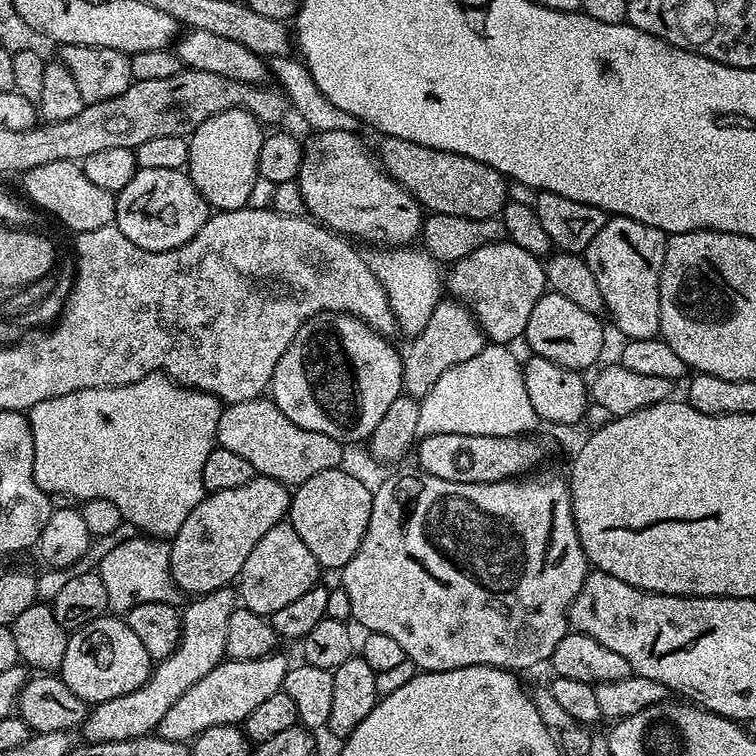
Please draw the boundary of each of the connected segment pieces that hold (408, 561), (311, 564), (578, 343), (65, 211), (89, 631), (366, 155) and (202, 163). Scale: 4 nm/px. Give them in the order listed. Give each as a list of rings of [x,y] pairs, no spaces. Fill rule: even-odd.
[[[413,470],[404,472],[401,476],[392,476],[380,485],[375,485],[370,522],[366,526],[362,546],[358,546],[354,558],[350,558],[350,562],[342,569],[342,586],[350,594],[352,620],[360,623],[368,632],[387,634],[389,638],[396,639],[402,645],[405,657],[413,660],[417,669],[425,672],[458,670],[483,664],[521,670],[520,668],[532,668],[543,660],[544,663],[551,661],[554,646],[558,646],[558,642],[562,642],[564,635],[570,631],[568,611],[574,598],[578,598],[578,590],[582,590],[582,582],[588,577],[590,565],[578,538],[567,479],[563,475],[551,476],[548,472],[539,472],[532,474],[537,476],[529,475],[527,478],[471,484],[446,482],[446,478],[434,478],[429,472]]]
[[[281,522],[275,524],[262,538],[258,538],[254,550],[246,554],[246,563],[242,565],[238,577],[238,600],[243,607],[254,610],[259,616],[272,617],[282,606],[295,602],[302,598],[306,590],[317,587],[316,580],[322,575],[322,569],[318,558],[310,554],[306,542],[298,538],[298,530],[294,530],[291,524]]]
[[[548,290],[542,298],[538,298],[538,302],[534,302],[523,339],[528,340],[535,355],[550,358],[550,362],[563,368],[585,370],[599,358],[604,348],[604,328],[600,322],[600,316],[590,314],[582,310],[582,306],[569,302],[562,294]]]
[[[77,161],[46,162],[46,166],[31,168],[23,173],[22,180],[24,180],[23,195],[48,216],[60,219],[72,234],[98,230],[116,219],[115,195],[94,186],[94,182],[86,178],[83,167]]]
[[[105,614],[89,624],[83,624],[69,635],[66,642],[66,658],[58,669],[61,680],[89,705],[95,706],[110,698],[130,694],[148,681],[154,661],[146,654],[146,646],[130,630],[127,619],[116,614]]]
[[[326,130],[325,132],[312,132],[309,135],[309,140],[303,141],[304,153],[302,154],[302,166],[300,167],[300,174],[298,177],[298,187],[300,189],[300,198],[303,207],[306,209],[307,215],[315,220],[317,224],[324,225],[325,228],[331,228],[334,232],[339,232],[345,238],[351,238],[353,241],[361,242],[365,240],[366,243],[372,244],[368,246],[383,246],[388,250],[395,250],[401,246],[408,246],[413,243],[412,240],[421,235],[424,226],[424,217],[426,215],[425,209],[421,208],[419,202],[409,194],[402,185],[400,185],[393,176],[388,175],[384,171],[384,165],[380,163],[379,159],[359,140],[359,135],[356,132],[347,132],[346,130]]]
[[[245,108],[222,110],[214,118],[206,118],[187,137],[188,141],[188,177],[202,194],[209,209],[218,212],[229,212],[245,207],[258,185],[258,150],[266,135],[260,121],[254,118]]]

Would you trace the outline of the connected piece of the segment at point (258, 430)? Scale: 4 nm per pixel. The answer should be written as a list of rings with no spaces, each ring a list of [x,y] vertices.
[[[257,398],[227,405],[218,418],[216,443],[221,448],[231,450],[241,458],[246,458],[254,466],[257,476],[265,476],[289,486],[298,486],[322,470],[341,467],[345,462],[341,441],[330,438],[330,434],[318,434],[314,430],[302,430],[294,426],[276,403],[270,398]]]

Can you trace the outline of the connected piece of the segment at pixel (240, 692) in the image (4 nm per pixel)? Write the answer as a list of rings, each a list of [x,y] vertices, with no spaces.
[[[277,650],[269,656],[249,660],[221,660],[210,674],[206,674],[206,678],[198,678],[198,682],[194,682],[194,686],[190,686],[190,690],[186,690],[170,710],[166,710],[158,735],[163,740],[183,744],[195,740],[202,730],[210,730],[210,726],[243,725],[255,707],[265,698],[270,698],[270,694],[283,689],[290,660],[282,652]]]

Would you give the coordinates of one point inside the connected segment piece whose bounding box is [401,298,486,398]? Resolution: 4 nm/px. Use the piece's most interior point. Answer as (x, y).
(452, 335)

